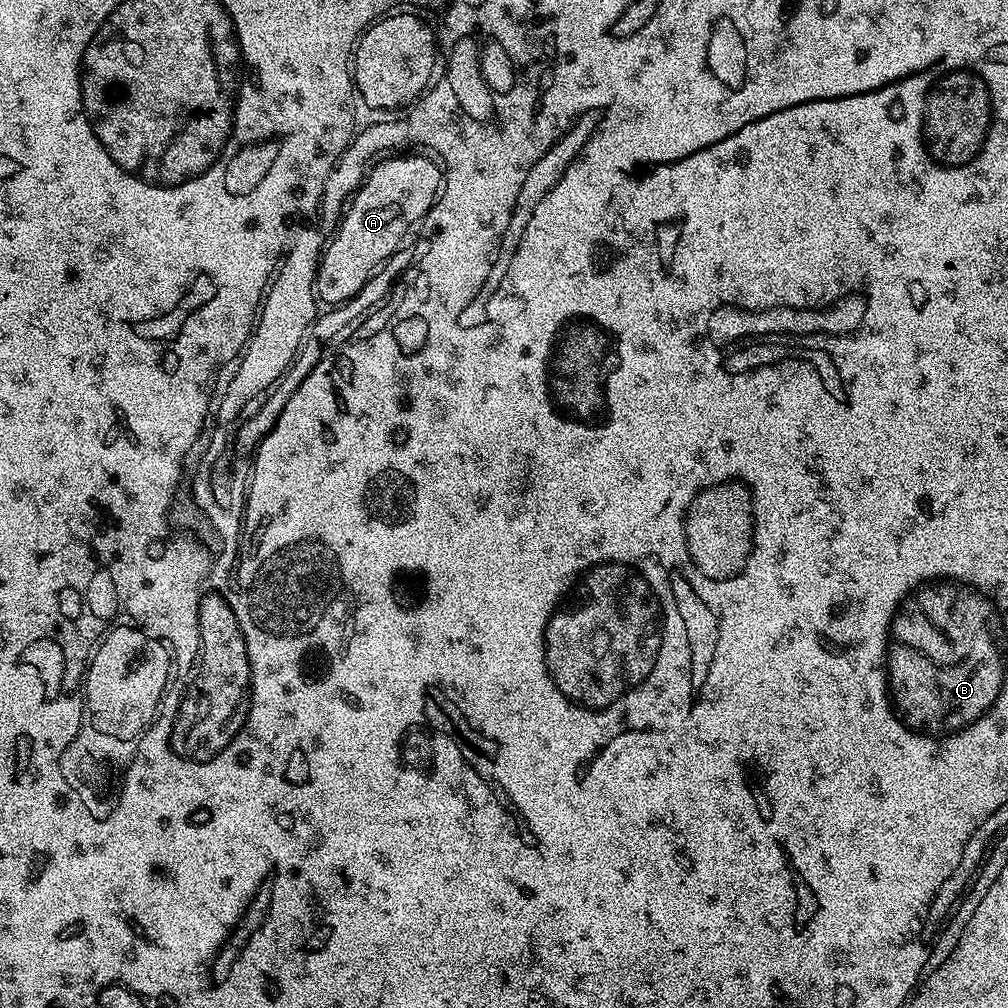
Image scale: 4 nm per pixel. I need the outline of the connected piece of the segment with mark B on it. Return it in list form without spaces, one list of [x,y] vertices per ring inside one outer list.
[[[929,582],[911,592],[896,609],[886,657],[888,695],[896,715],[909,728],[939,737],[959,732],[984,715],[995,702],[1006,679],[1004,656],[1000,653],[1000,640],[996,637],[996,631],[1000,628],[996,612],[997,605],[984,593],[955,582],[944,582],[939,587]]]

